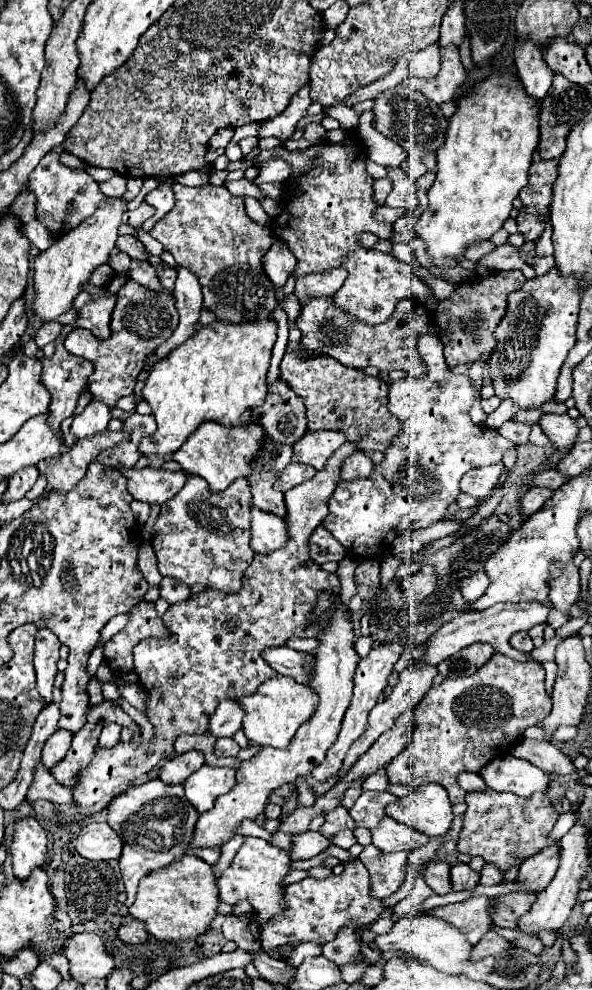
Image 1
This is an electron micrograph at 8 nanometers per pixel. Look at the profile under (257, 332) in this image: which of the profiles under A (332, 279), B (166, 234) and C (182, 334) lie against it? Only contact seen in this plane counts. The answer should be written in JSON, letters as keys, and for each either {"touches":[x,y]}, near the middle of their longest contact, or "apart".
{"A":"apart","B":{"touches":[242,319]},"C":{"touches":[175,348]}}

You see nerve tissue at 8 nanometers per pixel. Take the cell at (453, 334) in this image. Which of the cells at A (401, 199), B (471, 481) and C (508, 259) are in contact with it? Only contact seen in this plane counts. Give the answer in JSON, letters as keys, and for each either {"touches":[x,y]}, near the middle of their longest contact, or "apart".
{"A":"apart","B":"apart","C":{"touches":[512,269]}}

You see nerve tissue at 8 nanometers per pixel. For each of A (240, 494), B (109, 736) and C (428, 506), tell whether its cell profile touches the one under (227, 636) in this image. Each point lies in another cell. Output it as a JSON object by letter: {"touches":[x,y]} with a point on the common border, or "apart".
{"A":{"touches":[241,581]},"B":{"touches":[110,746]},"C":{"touches":[328,499]}}

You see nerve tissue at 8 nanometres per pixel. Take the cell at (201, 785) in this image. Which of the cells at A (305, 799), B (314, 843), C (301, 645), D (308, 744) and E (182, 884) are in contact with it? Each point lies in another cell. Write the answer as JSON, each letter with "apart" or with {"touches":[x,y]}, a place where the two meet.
{"A":"apart","B":"apart","C":"apart","D":{"touches":[222,795]},"E":"apart"}

